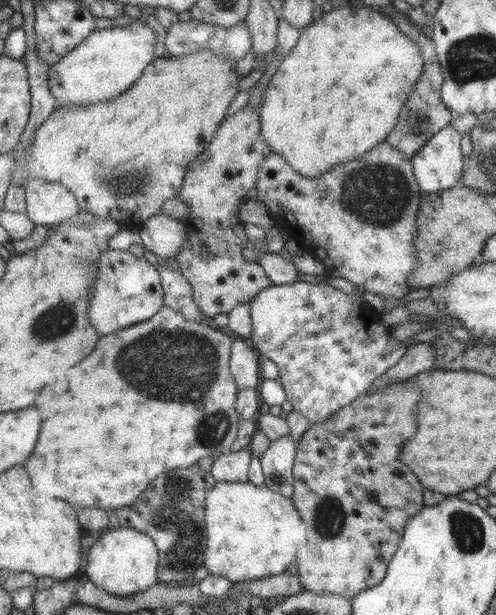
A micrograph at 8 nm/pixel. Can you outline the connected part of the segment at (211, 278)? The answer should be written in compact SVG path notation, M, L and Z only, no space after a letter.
M261 104L256 108L246 106L234 115L230 115L228 120L224 120L219 130L215 132L214 138L207 144L206 150L202 151L188 167L187 179L184 180L184 186L176 196L186 203L191 211L181 220L187 235L185 245L175 256L175 260L184 278L192 285L194 302L207 318L216 318L217 315L232 311L239 304L250 303L260 291L272 286L271 279L264 272L262 265L256 261L250 262L243 255L243 247L249 240L244 232L245 223L237 215L238 206L249 198L246 195L248 191L259 184L259 170L263 160L272 153L271 145L262 137L260 107Z

